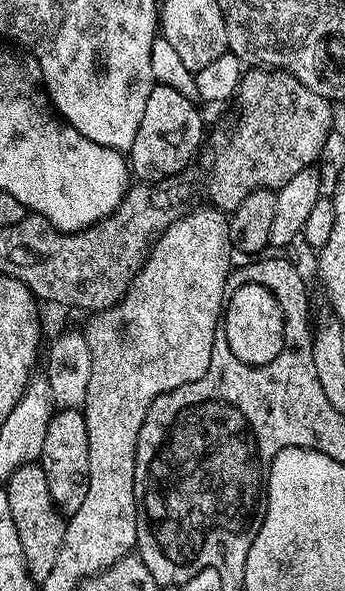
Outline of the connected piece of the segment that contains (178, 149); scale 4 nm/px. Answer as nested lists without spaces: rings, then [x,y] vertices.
[[[165,84],[153,85],[146,100],[145,113],[138,132],[128,151],[131,173],[143,183],[155,183],[166,177],[183,173],[195,156],[201,142],[204,126],[197,103]]]

